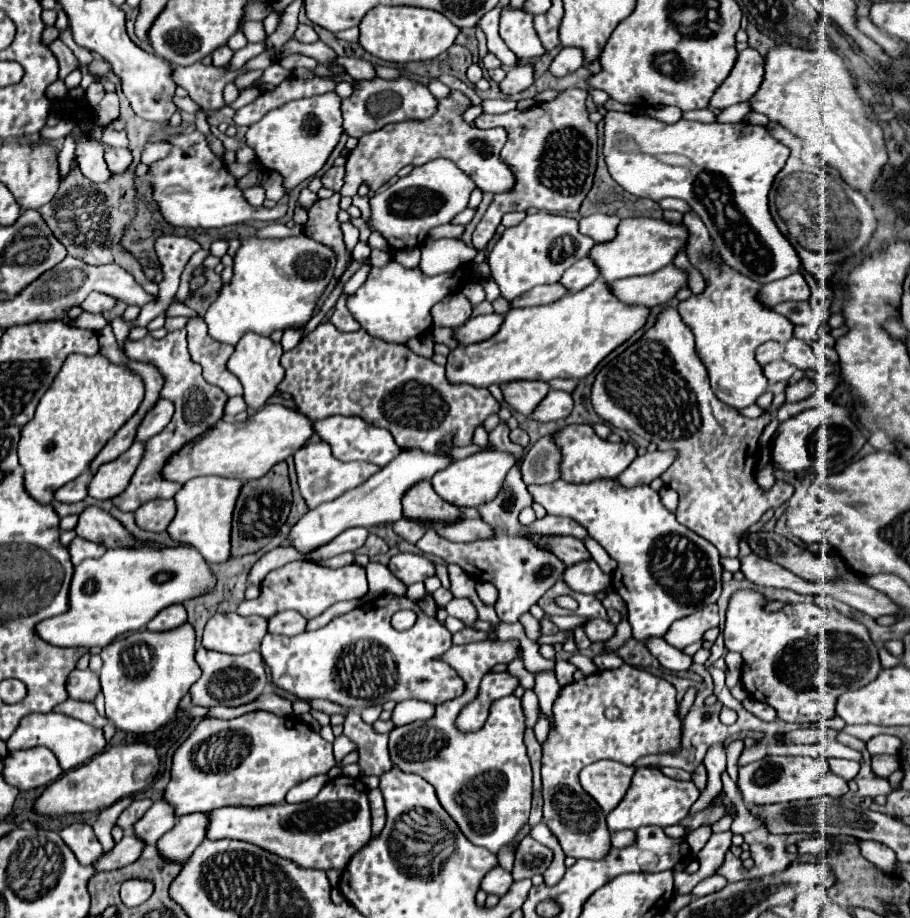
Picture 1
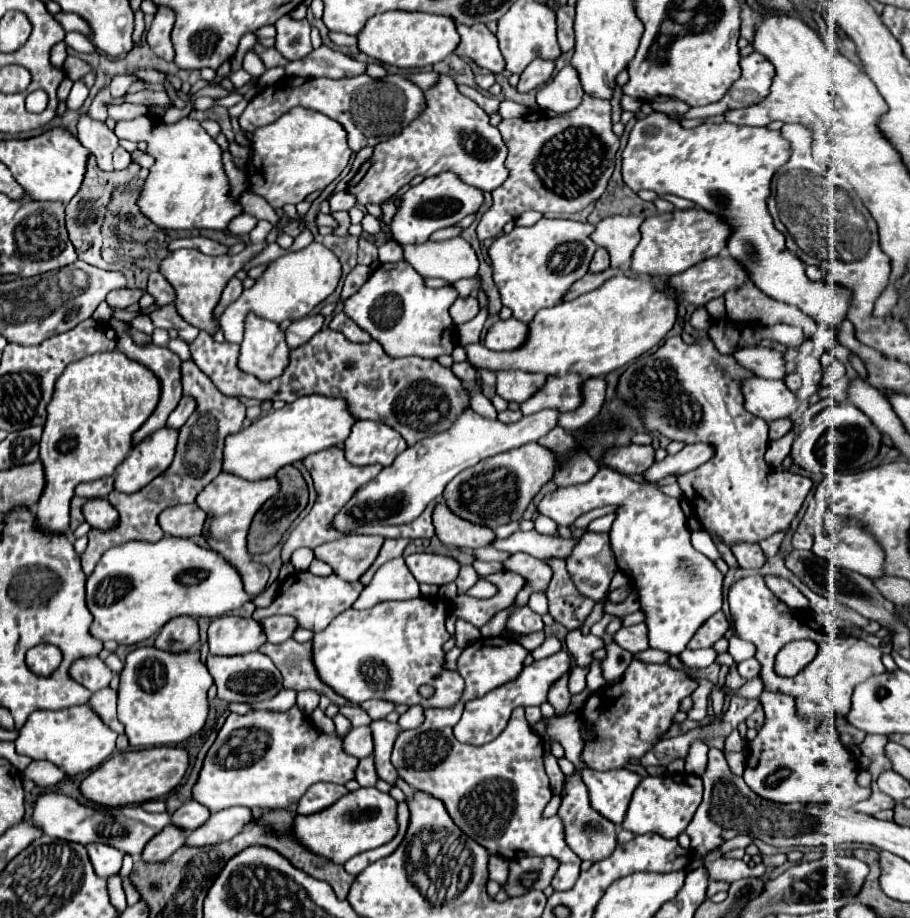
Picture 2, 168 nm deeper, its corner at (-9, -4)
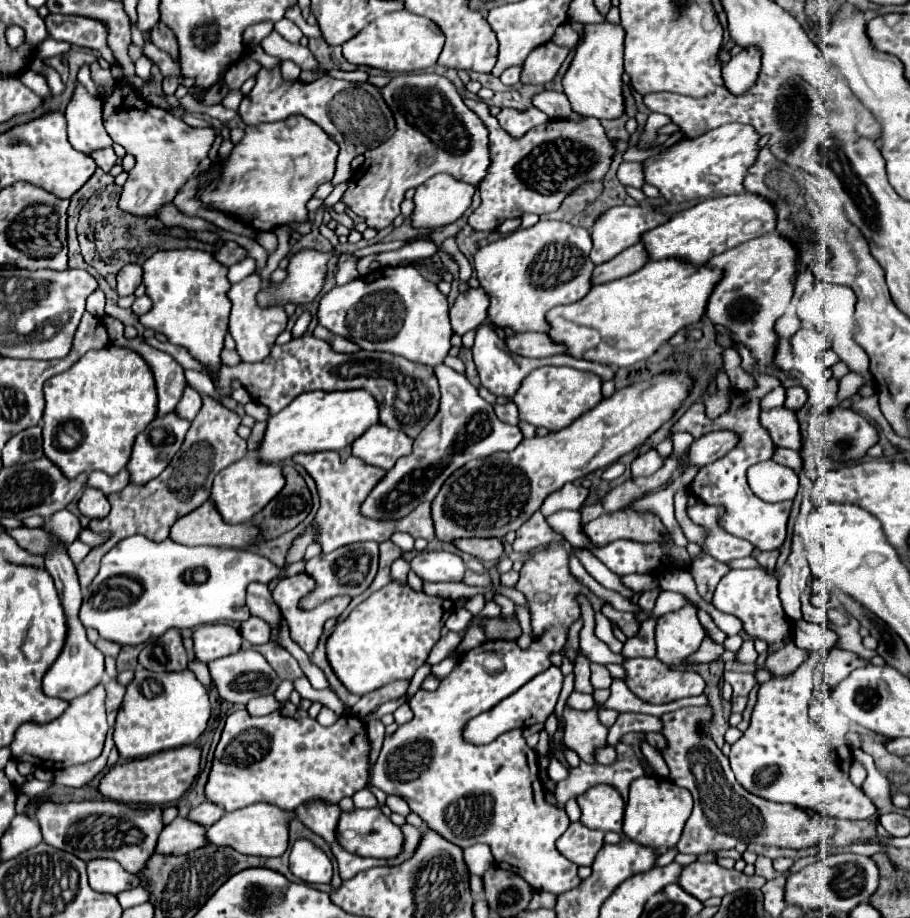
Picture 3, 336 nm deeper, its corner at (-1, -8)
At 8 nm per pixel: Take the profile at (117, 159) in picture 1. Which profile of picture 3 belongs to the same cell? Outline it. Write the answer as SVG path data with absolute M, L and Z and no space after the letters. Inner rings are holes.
M101 148L101 150L97 150L97 152L91 152L89 156L91 156L91 158L95 160L95 164L97 164L101 170L105 170L105 172L109 172L111 166L115 166L115 160L117 160L113 148Z

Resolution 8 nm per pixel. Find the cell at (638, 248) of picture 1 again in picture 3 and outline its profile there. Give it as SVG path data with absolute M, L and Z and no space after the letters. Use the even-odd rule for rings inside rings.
M733 194L733 196L717 196L707 198L679 214L675 214L669 222L649 230L643 234L645 248L651 260L661 258L683 258L693 264L709 262L713 256L743 244L745 240L763 236L773 232L777 226L777 210L775 206L757 194Z

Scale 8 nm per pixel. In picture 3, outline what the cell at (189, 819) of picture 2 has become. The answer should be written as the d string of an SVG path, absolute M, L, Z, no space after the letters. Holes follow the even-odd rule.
M203 802L203 804L199 804L197 808L191 810L189 818L209 828L209 826L213 826L213 824L223 816L223 814L225 814L225 810L223 810L221 806L213 804L213 802Z

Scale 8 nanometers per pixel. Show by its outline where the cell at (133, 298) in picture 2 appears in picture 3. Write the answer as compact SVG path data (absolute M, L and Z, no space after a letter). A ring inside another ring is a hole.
M127 264L119 270L117 274L117 294L119 296L129 296L137 290L137 286L143 280L143 270L139 264Z

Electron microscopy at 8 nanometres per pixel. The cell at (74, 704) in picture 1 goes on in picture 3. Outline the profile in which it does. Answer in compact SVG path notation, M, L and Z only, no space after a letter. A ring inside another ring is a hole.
M115 678L107 682L105 686L107 690L107 716L109 716L109 726L115 724L115 716L121 708L121 702L123 702L123 696L125 696L125 686L121 686Z

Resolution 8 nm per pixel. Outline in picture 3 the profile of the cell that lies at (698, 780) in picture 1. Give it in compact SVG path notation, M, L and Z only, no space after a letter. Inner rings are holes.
M689 706L689 708L681 708L675 712L667 712L661 716L663 728L661 734L667 740L667 748L661 752L667 766L669 766L669 778L671 782L675 782L681 788L687 788L693 794L695 800L695 808L693 814L689 816L681 840L679 840L679 852L687 852L687 854L695 854L699 856L701 852L711 852L711 850L729 850L735 848L735 844L741 842L755 842L755 844L763 844L763 846L779 846L779 848L807 848L813 844L823 844L829 842L829 822L813 812L807 814L807 810L801 810L793 804L777 804L777 802L769 802L765 798L759 798L751 792L747 792L733 776L731 768L729 768L729 760L723 756L723 752L717 748L717 744L713 742L713 738L705 732L705 722L711 722L713 718L713 710L709 706Z

